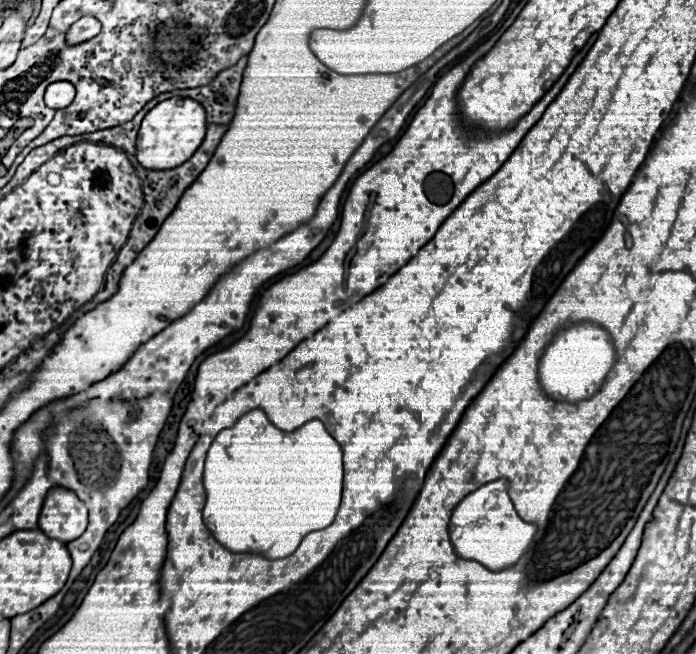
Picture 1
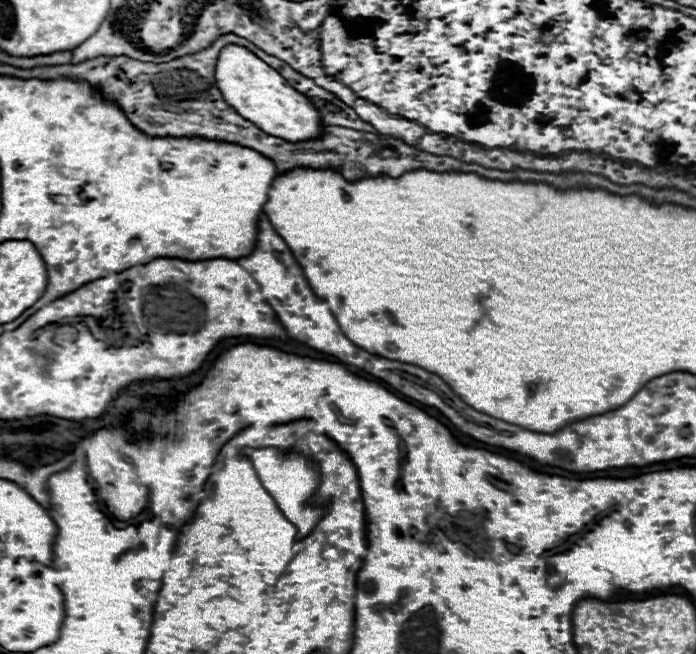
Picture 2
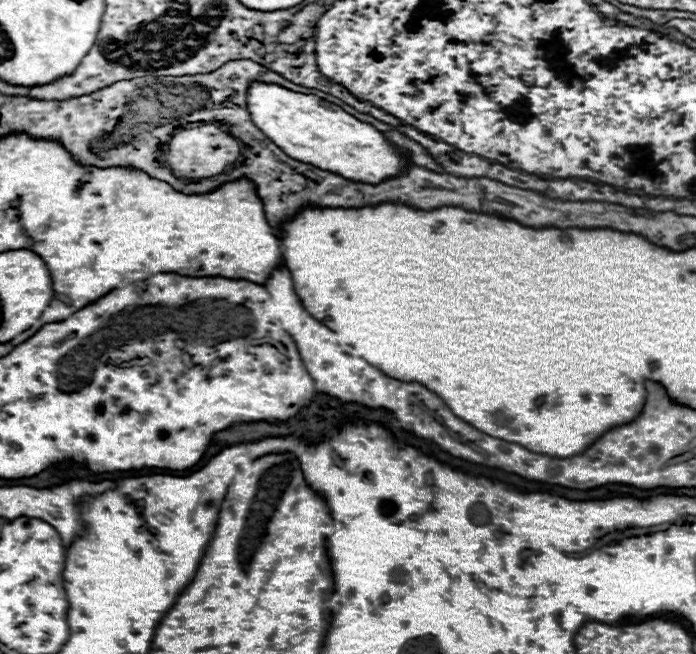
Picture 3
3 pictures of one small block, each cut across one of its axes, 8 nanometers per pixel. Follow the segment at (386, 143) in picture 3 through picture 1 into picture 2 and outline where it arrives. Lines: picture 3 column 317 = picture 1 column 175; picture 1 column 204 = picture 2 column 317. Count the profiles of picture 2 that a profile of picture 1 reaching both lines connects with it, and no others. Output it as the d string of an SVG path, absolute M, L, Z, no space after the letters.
M228 44L220 50L214 70L216 88L224 96L224 100L240 112L246 120L252 120L258 128L268 132L270 136L280 136L288 142L308 140L320 134L320 116L318 110L310 104L306 96L294 90L272 66L262 62L248 48L238 44Z

